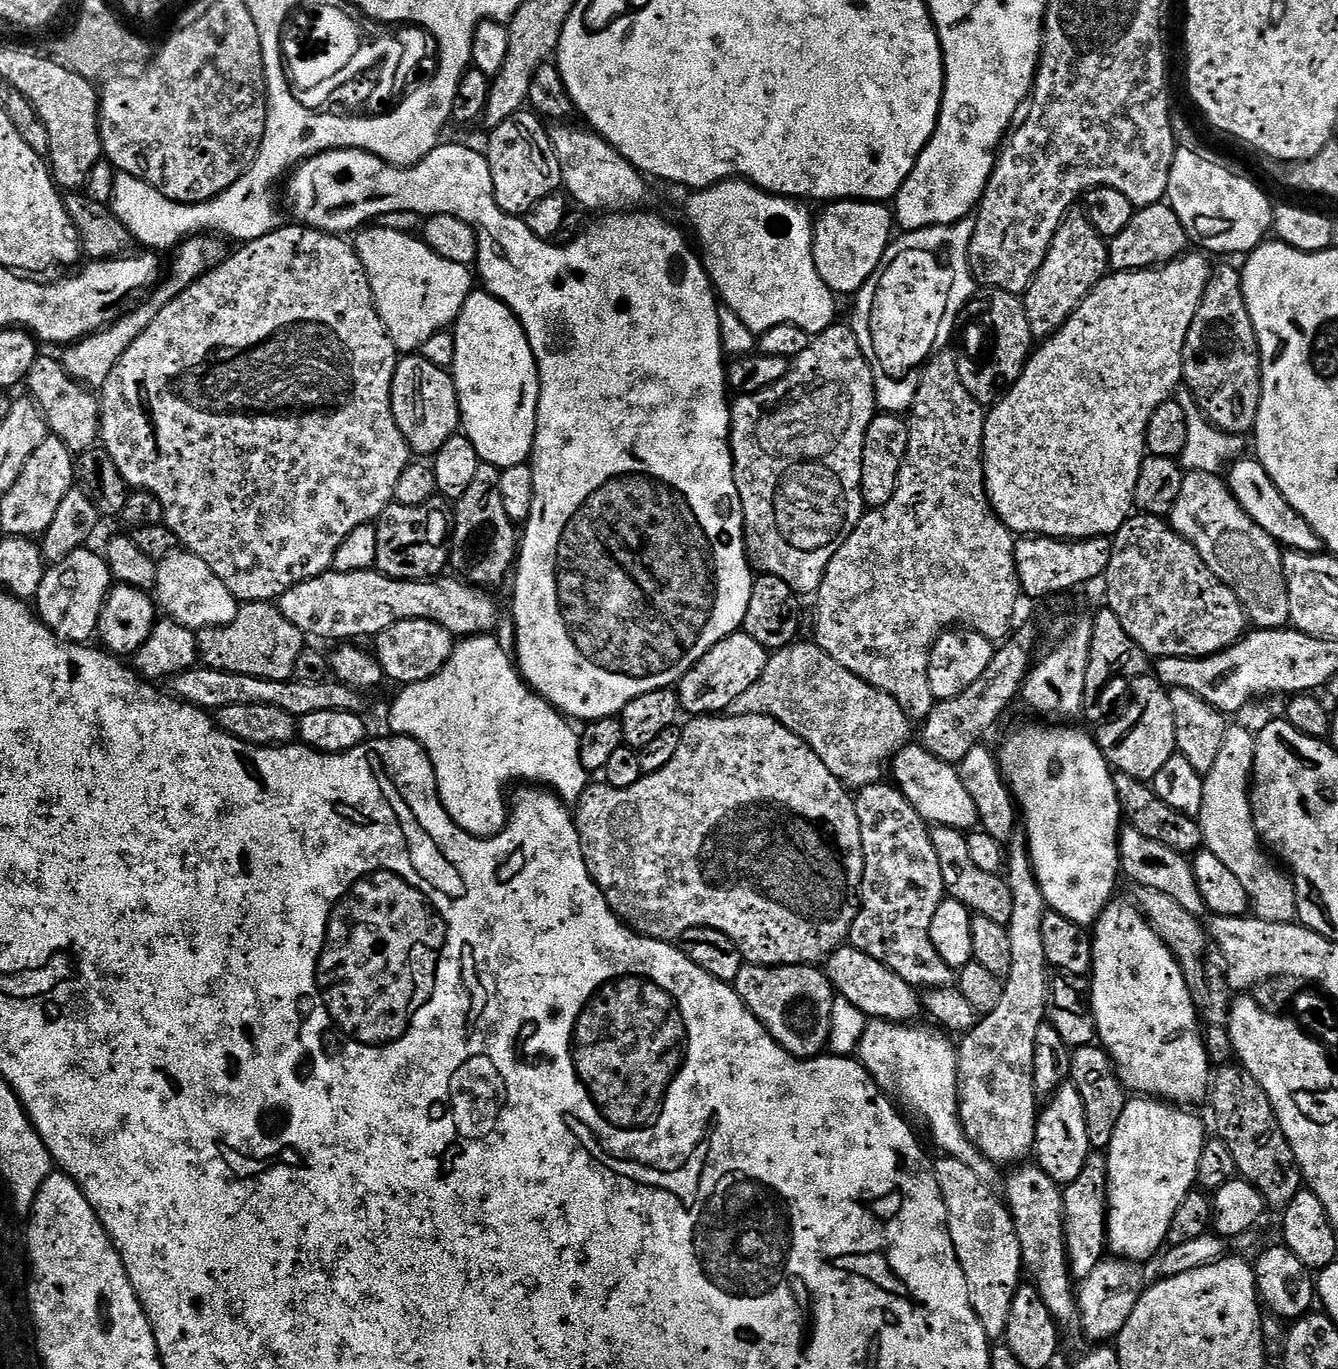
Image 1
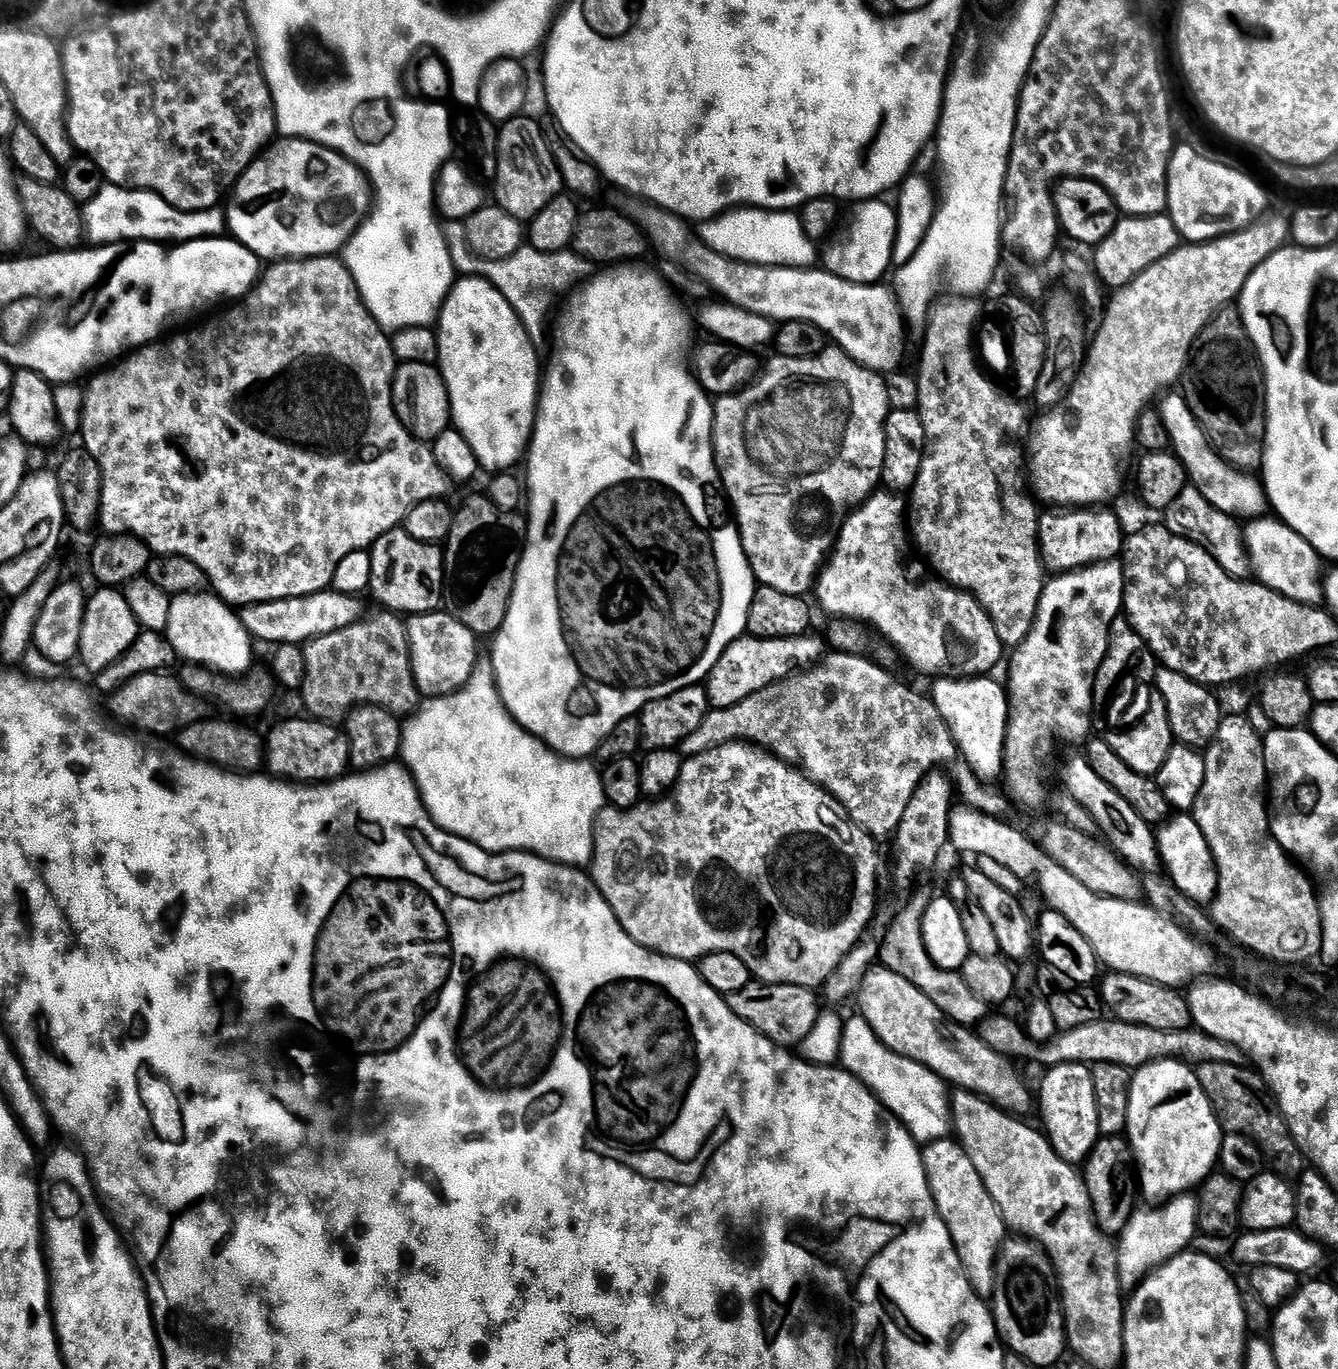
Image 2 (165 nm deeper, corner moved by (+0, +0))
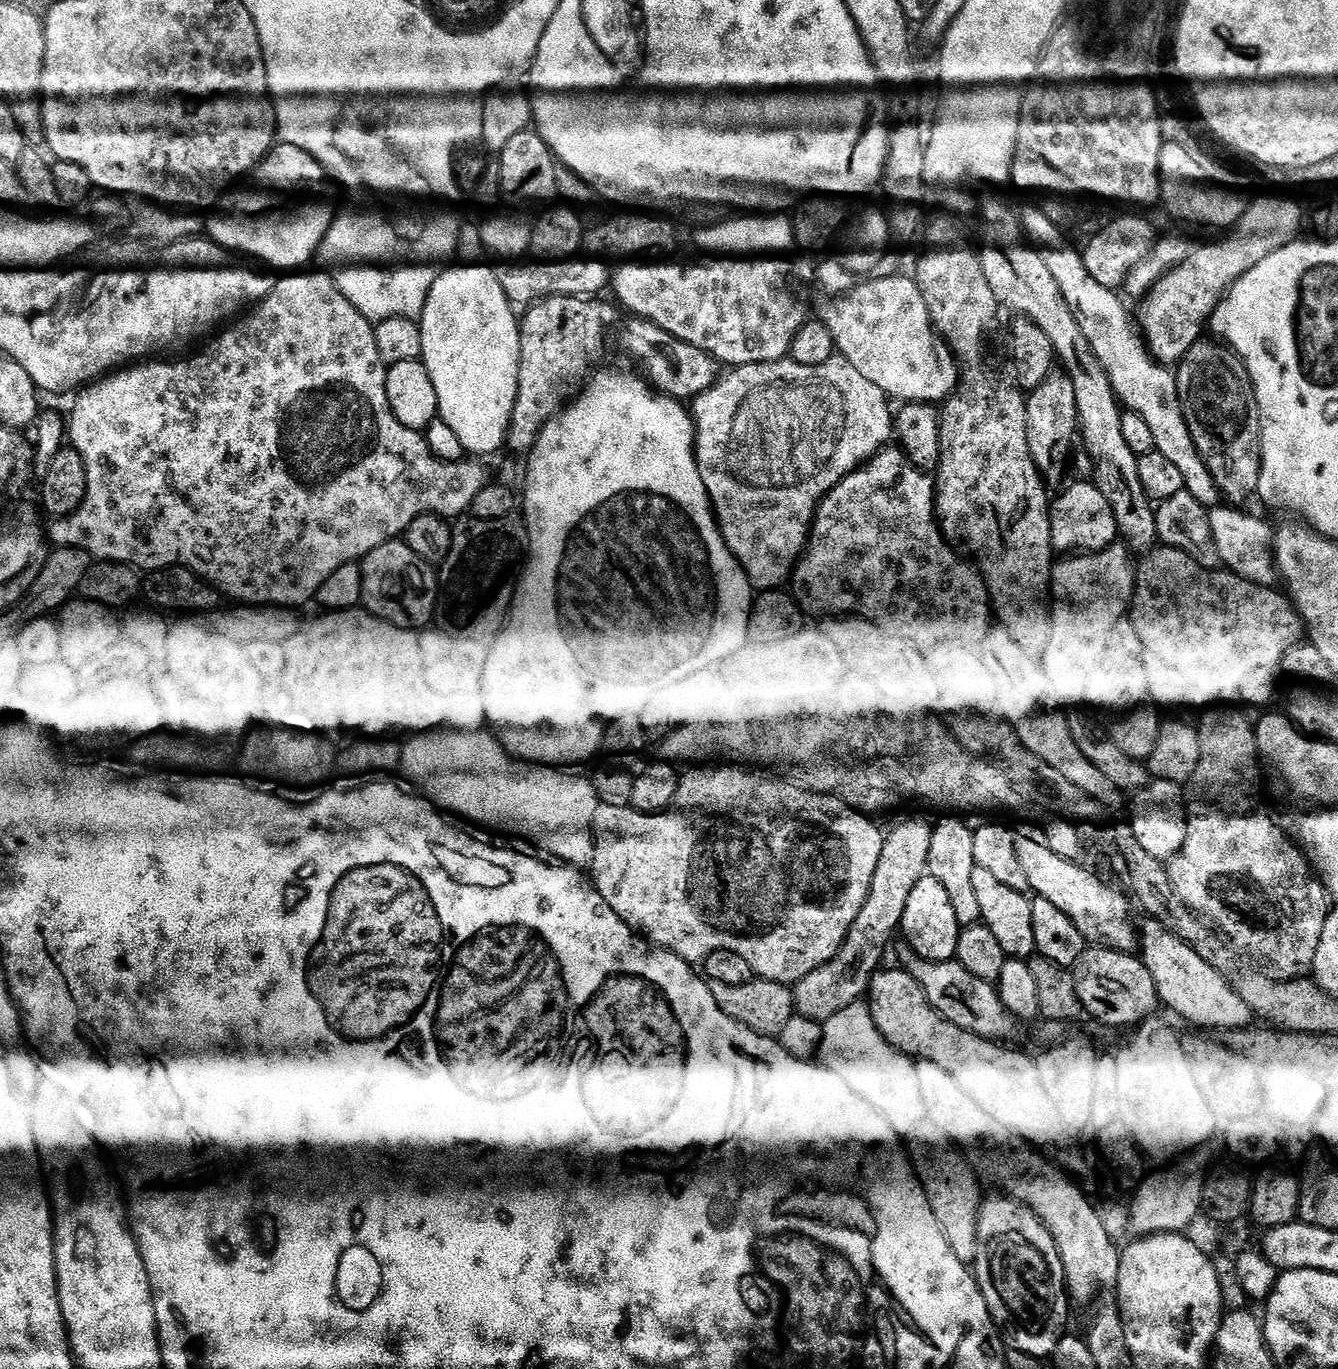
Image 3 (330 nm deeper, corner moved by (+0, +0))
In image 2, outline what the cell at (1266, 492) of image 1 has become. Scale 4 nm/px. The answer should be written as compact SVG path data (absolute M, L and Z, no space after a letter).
M1165 395L1159 401L1161 404L1158 404L1158 411L1165 424L1171 451L1182 462L1191 487L1197 488L1202 494L1202 498L1206 498L1206 502L1210 502L1210 506L1222 510L1222 514L1232 516L1237 522L1267 517L1270 512L1270 505L1268 493L1265 492L1263 483L1257 477L1255 480L1252 477L1255 475L1251 471L1227 464L1213 450L1212 444L1206 438L1206 434L1198 422L1198 418L1194 418L1194 414L1187 402L1184 401L1183 395L1167 396Z

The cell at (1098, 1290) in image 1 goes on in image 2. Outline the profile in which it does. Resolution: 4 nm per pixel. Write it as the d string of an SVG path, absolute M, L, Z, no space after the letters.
M1192 1194L1173 1196L1159 1206L1133 1212L1130 1222L1121 1230L1114 1244L1114 1267L1119 1287L1135 1290L1147 1276L1161 1268L1167 1260L1189 1251L1191 1242L1198 1236L1196 1220L1197 1197Z

